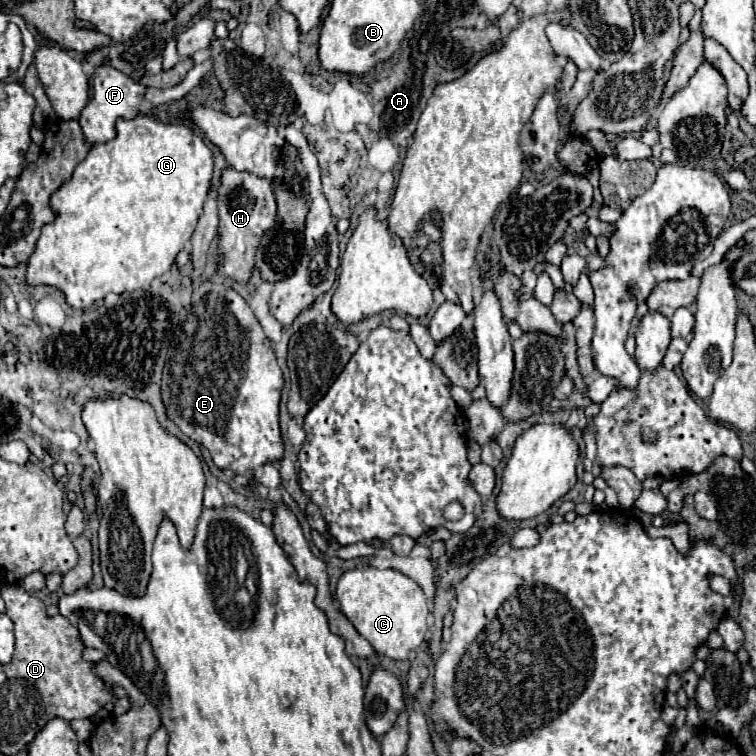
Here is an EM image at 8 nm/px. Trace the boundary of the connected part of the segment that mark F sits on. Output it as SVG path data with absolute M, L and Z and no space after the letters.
M100 65L94 73L94 97L88 101L88 105L82 109L80 115L80 127L90 147L108 143L116 137L116 119L118 117L134 117L138 113L138 107L142 103L146 87L140 83L134 83L128 75L112 69L110 65Z

